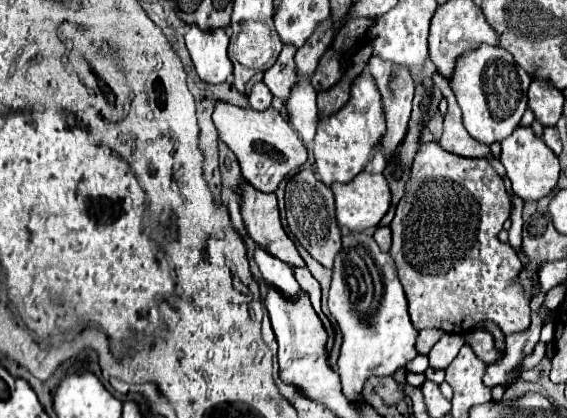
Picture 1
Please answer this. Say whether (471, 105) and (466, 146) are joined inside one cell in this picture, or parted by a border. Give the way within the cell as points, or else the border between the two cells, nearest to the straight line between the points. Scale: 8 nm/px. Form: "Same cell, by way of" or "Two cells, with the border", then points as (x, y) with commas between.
Two cells, with the border (449, 78), (450, 87), (454, 91), (460, 109), (462, 109), (463, 126), (466, 128), (466, 131), (474, 139), (490, 146)

